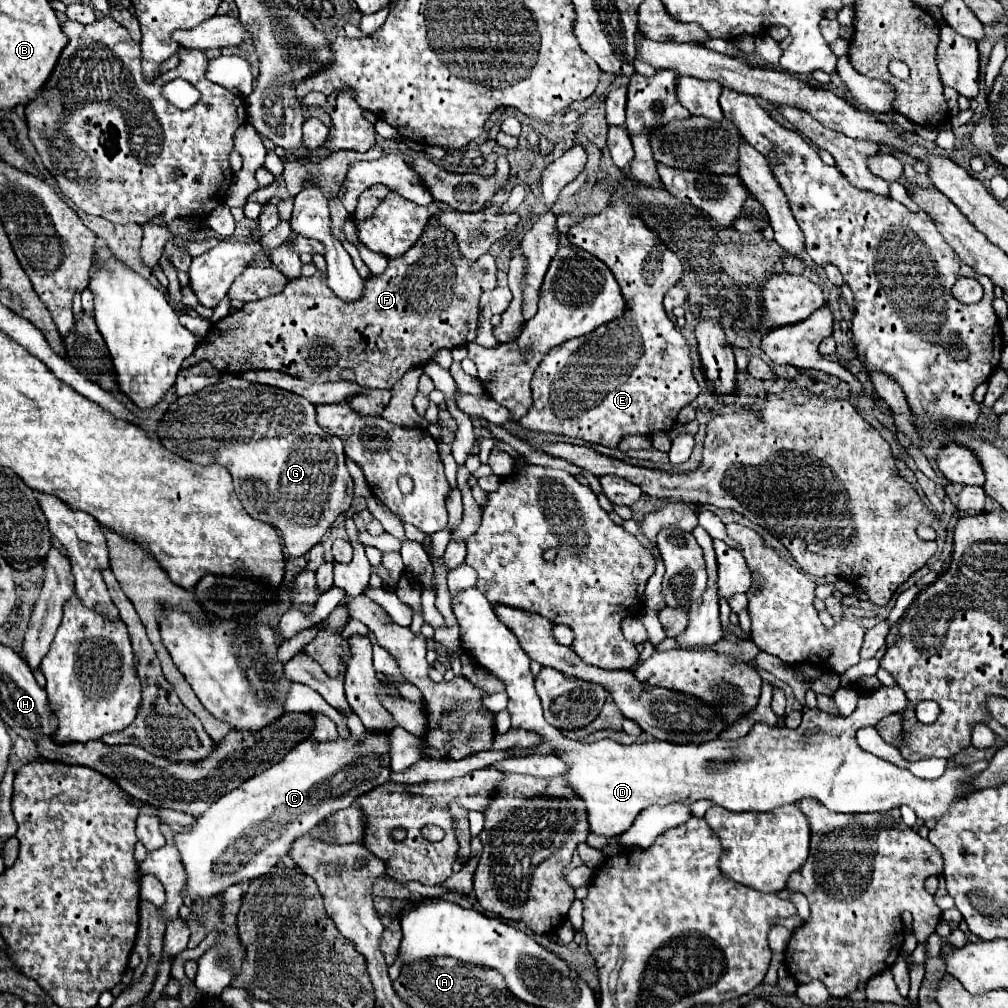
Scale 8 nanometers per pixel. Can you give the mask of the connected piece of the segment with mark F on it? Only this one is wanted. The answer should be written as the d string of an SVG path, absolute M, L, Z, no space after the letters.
M436 216L428 222L424 234L412 246L412 252L390 260L382 274L370 274L364 278L364 294L356 302L336 298L326 284L326 274L320 270L310 278L300 276L288 282L280 294L248 302L240 310L228 314L224 320L212 324L208 336L200 340L192 358L184 360L182 368L188 368L200 360L210 360L218 370L232 374L238 374L240 370L264 368L280 370L310 382L352 380L360 386L390 390L404 372L428 364L438 350L466 346L476 338L480 314L478 300L484 290L496 288L496 272L498 268L492 254L484 254L476 262L468 262L468 258L460 254L452 230L444 230Z

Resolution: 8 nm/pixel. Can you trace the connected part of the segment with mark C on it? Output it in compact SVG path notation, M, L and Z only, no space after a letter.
M366 734L364 740L334 740L334 742L316 742L304 740L300 742L282 762L270 766L268 770L252 776L240 788L218 798L186 832L174 832L174 842L180 852L182 866L186 870L186 882L182 898L186 904L196 900L212 900L218 894L226 892L226 888L234 884L248 882L252 878L268 874L270 868L278 864L282 856L288 854L292 842L300 838L300 834L310 832L318 822L336 810L348 808L356 804L356 800L382 786L390 780L390 760L388 760L388 742L390 738L384 734Z

